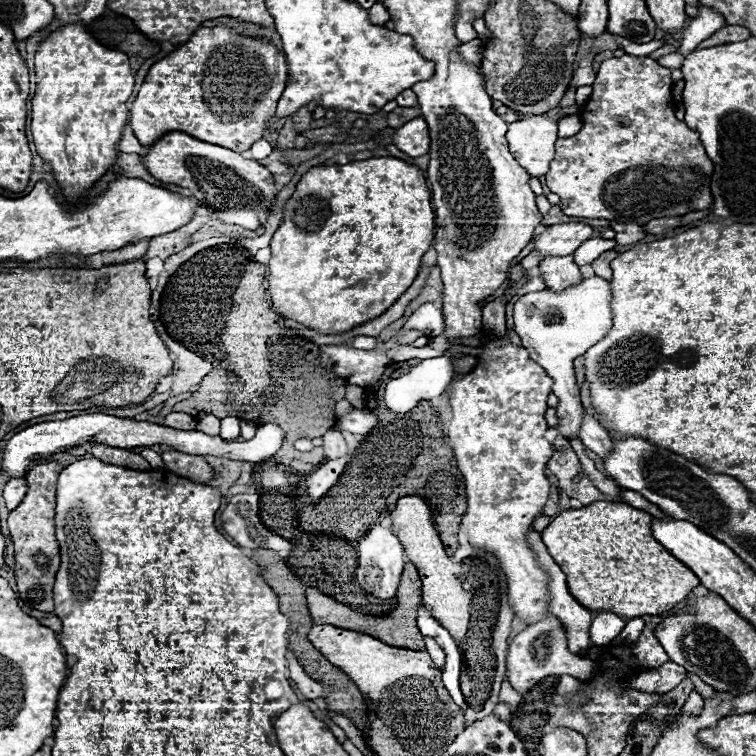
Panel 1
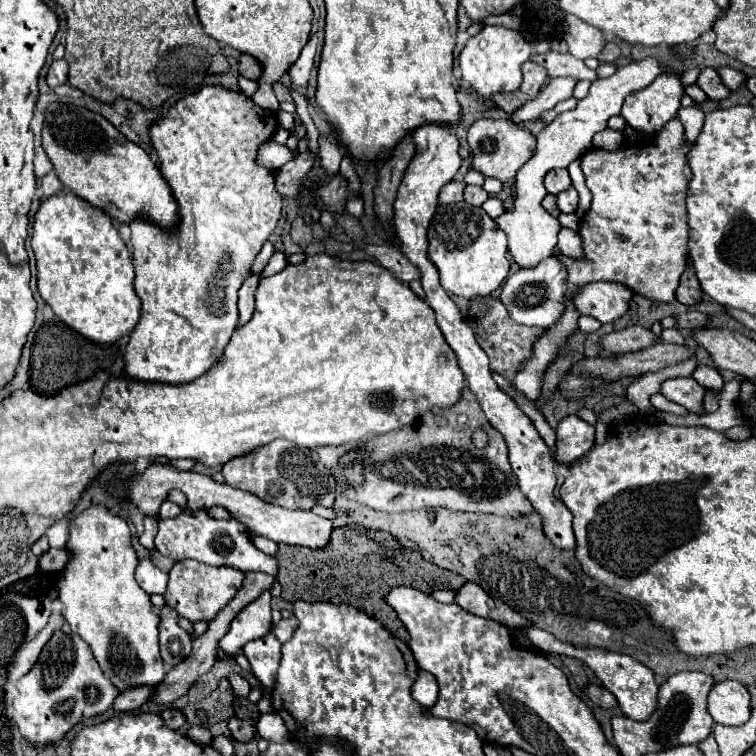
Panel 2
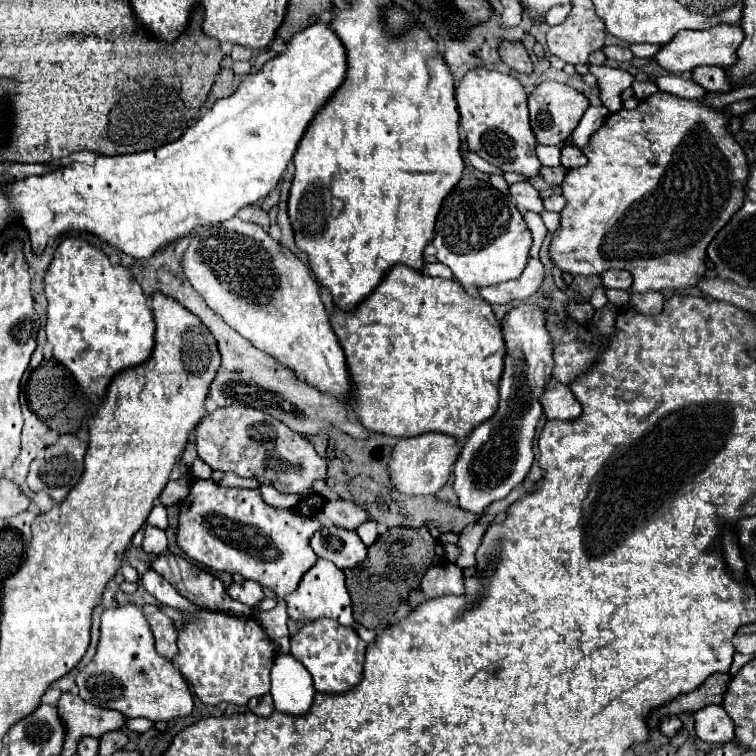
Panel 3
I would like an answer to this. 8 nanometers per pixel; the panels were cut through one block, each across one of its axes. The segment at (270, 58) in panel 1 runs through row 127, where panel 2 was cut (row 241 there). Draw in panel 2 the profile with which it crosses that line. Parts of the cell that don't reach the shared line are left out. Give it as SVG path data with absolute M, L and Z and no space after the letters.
M208 84L180 98L168 114L150 128L150 140L160 158L158 168L176 196L180 220L172 230L164 230L144 220L144 216L136 216L134 222L130 222L136 268L134 286L142 300L140 322L132 330L124 354L126 374L130 378L182 384L202 376L222 356L238 324L238 290L250 276L250 268L262 244L280 220L282 194L276 190L274 170L258 164L260 146L274 138L278 126L276 112L258 108L258 104L238 88Z

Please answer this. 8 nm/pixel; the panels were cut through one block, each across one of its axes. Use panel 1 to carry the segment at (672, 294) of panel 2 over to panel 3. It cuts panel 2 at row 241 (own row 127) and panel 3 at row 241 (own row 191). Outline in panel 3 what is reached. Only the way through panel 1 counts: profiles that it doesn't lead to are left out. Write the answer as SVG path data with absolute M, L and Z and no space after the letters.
M660 90L652 96L648 96L646 100L642 100L634 110L622 108L620 112L610 114L606 118L604 126L590 136L590 142L584 148L588 164L568 170L568 174L562 182L562 192L564 192L564 198L568 204L560 212L560 216L562 216L560 228L552 234L552 240L548 246L548 256L550 256L552 266L560 268L562 274L572 274L572 276L594 276L594 274L602 274L610 268L626 270L634 278L632 292L650 292L650 290L654 290L654 292L662 292L662 290L678 292L682 288L698 286L698 282L704 278L704 272L706 272L704 262L706 262L706 248L708 248L710 240L732 218L732 214L738 212L738 208L744 202L744 186L748 180L748 162L746 162L746 156L744 156L740 144L734 140L734 136L728 128L730 120L732 120L732 114L726 112L726 108L716 108L712 104L706 104L706 96L686 100L686 98L678 98L674 94L660 92Z

